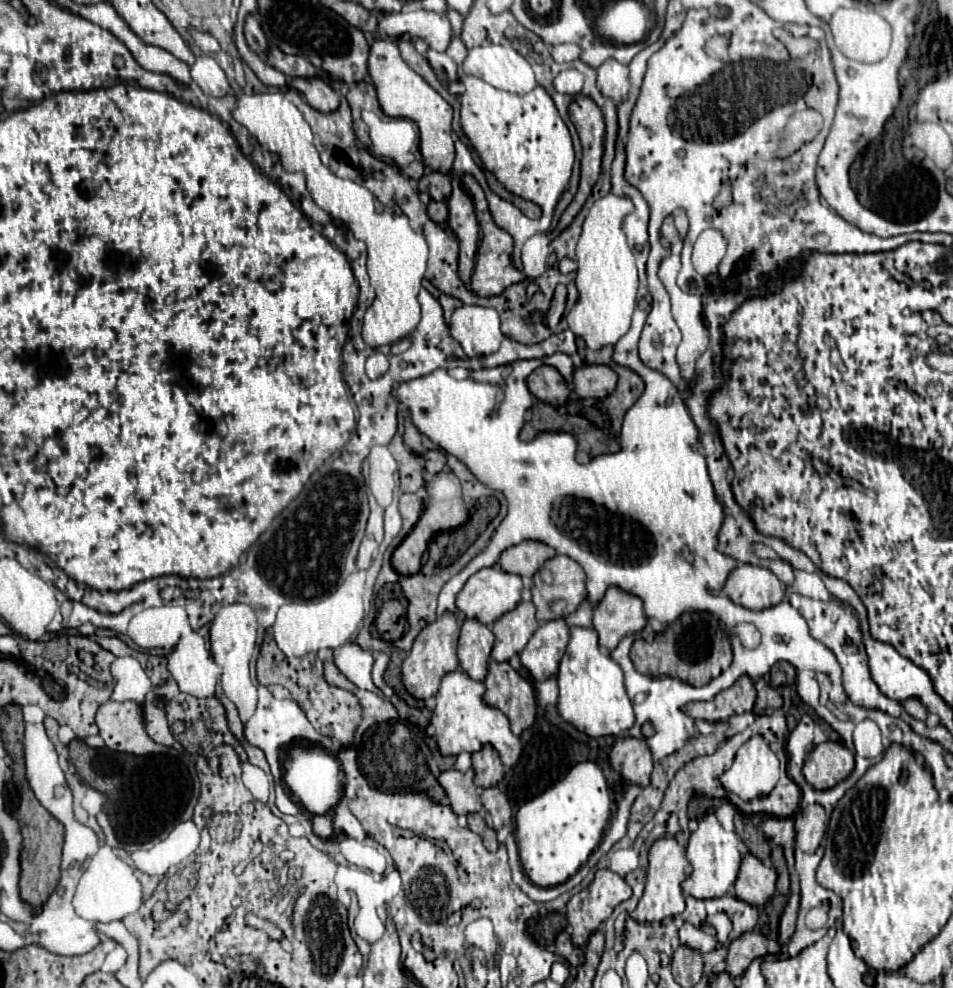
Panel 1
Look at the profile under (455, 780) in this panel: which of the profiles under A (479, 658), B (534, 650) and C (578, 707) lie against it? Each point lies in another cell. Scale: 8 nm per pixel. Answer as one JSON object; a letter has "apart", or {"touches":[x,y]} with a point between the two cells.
{"A":"apart","B":"apart","C":"apart"}

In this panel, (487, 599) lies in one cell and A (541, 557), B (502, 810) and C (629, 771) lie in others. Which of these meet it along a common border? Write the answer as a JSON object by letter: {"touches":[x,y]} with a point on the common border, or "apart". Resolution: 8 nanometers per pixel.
{"A":{"touches":[508,572]},"B":"apart","C":"apart"}

